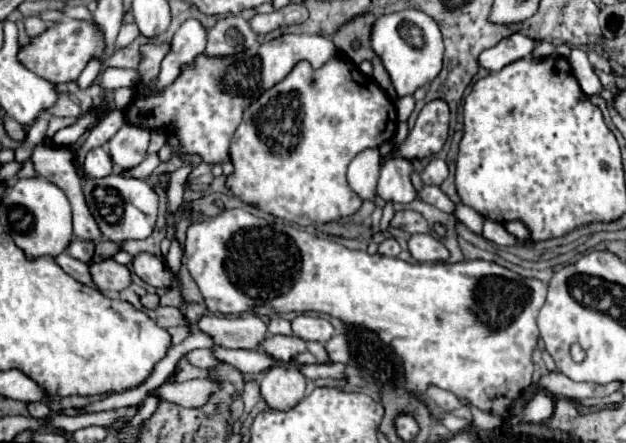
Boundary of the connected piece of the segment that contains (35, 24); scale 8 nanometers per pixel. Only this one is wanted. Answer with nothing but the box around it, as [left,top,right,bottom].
[25,16,51,36]

